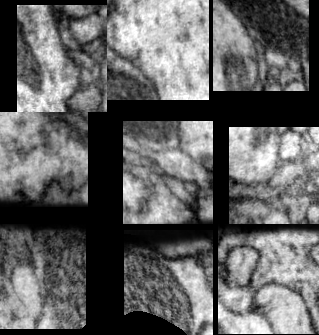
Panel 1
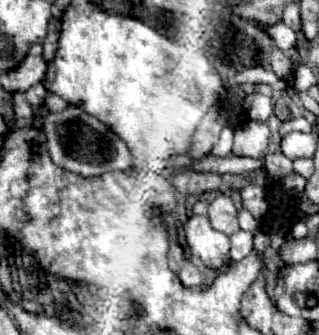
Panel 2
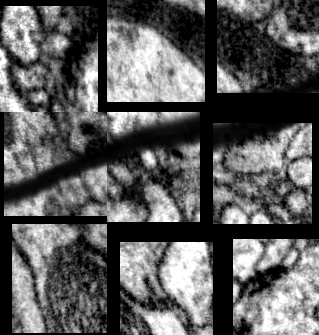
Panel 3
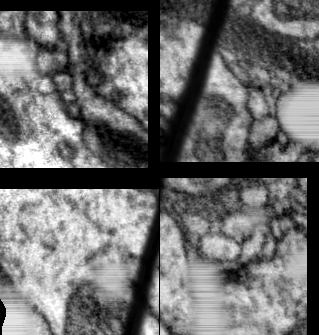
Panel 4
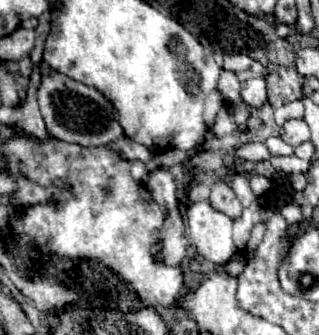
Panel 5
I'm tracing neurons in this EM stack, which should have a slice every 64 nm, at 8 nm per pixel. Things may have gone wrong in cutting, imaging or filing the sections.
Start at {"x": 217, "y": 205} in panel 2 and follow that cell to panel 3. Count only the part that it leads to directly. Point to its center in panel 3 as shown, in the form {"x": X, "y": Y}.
{"x": 233, "y": 219}

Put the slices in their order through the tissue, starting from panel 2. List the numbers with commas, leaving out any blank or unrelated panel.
2, 5, 1, 3, 4

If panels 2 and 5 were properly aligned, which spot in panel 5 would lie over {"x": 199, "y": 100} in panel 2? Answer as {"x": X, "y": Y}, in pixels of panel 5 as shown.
{"x": 195, "y": 86}

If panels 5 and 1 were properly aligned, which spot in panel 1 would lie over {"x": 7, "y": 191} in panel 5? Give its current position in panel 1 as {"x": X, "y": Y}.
{"x": 25, "y": 156}

